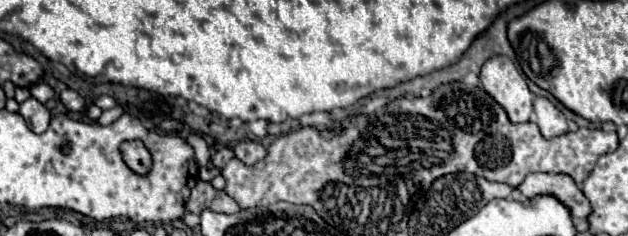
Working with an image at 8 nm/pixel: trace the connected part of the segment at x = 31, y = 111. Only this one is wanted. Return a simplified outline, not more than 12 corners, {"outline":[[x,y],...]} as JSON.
{"outline":[[34,97],[20,105],[20,115],[34,133],[50,125],[50,111]]}

